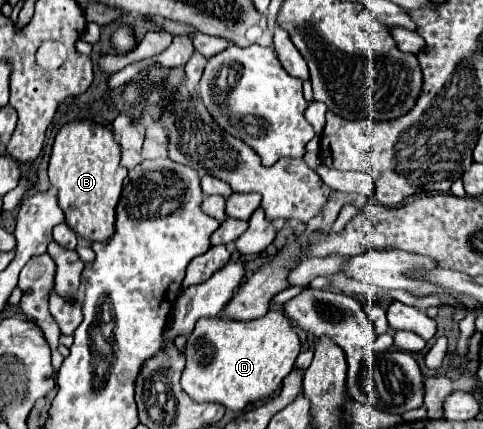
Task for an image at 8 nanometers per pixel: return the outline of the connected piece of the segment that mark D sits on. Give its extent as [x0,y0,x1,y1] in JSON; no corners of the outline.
[181,311,299,413]

